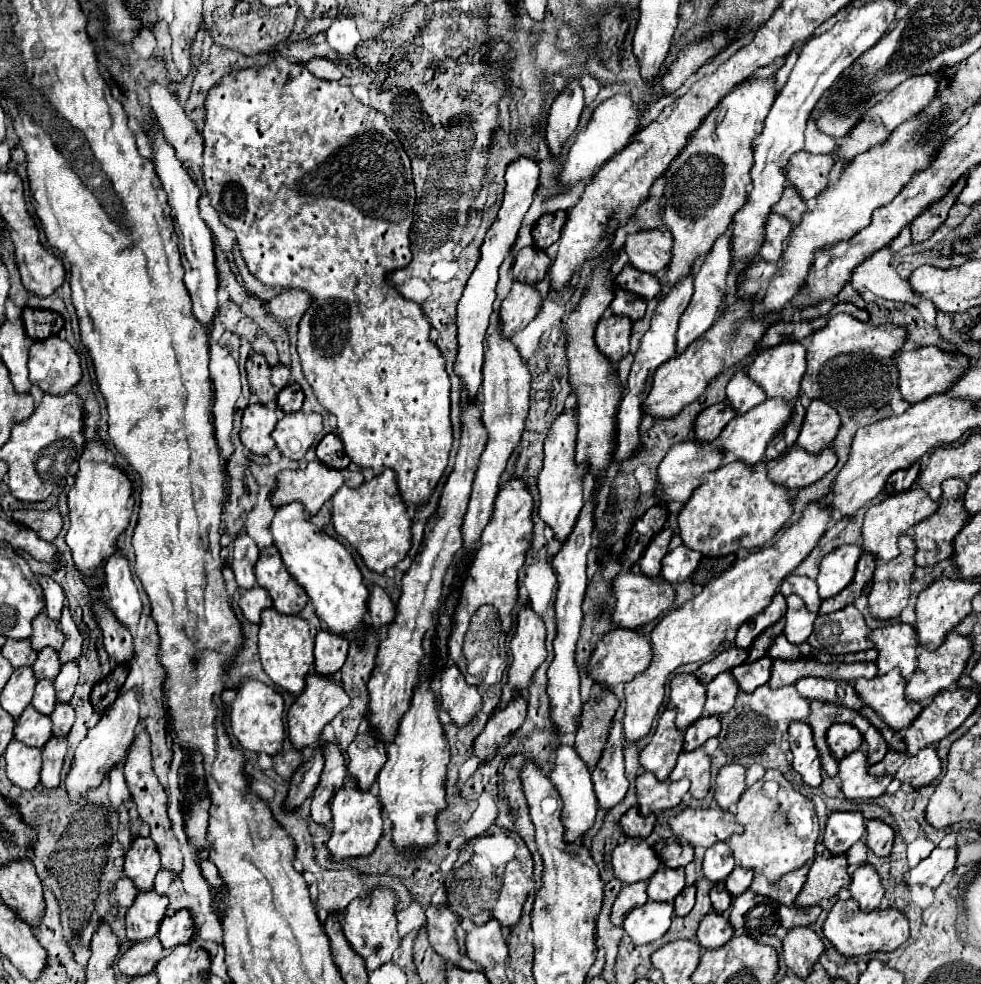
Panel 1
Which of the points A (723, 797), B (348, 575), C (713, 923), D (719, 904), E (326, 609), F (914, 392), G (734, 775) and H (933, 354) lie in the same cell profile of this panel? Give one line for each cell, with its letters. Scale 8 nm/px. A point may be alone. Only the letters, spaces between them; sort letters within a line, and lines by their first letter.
A G
B E
C
D
F H

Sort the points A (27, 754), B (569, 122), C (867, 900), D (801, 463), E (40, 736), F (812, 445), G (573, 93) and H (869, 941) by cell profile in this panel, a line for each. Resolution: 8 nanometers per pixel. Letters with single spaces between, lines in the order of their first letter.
A
B G
C
D
E
F
H

